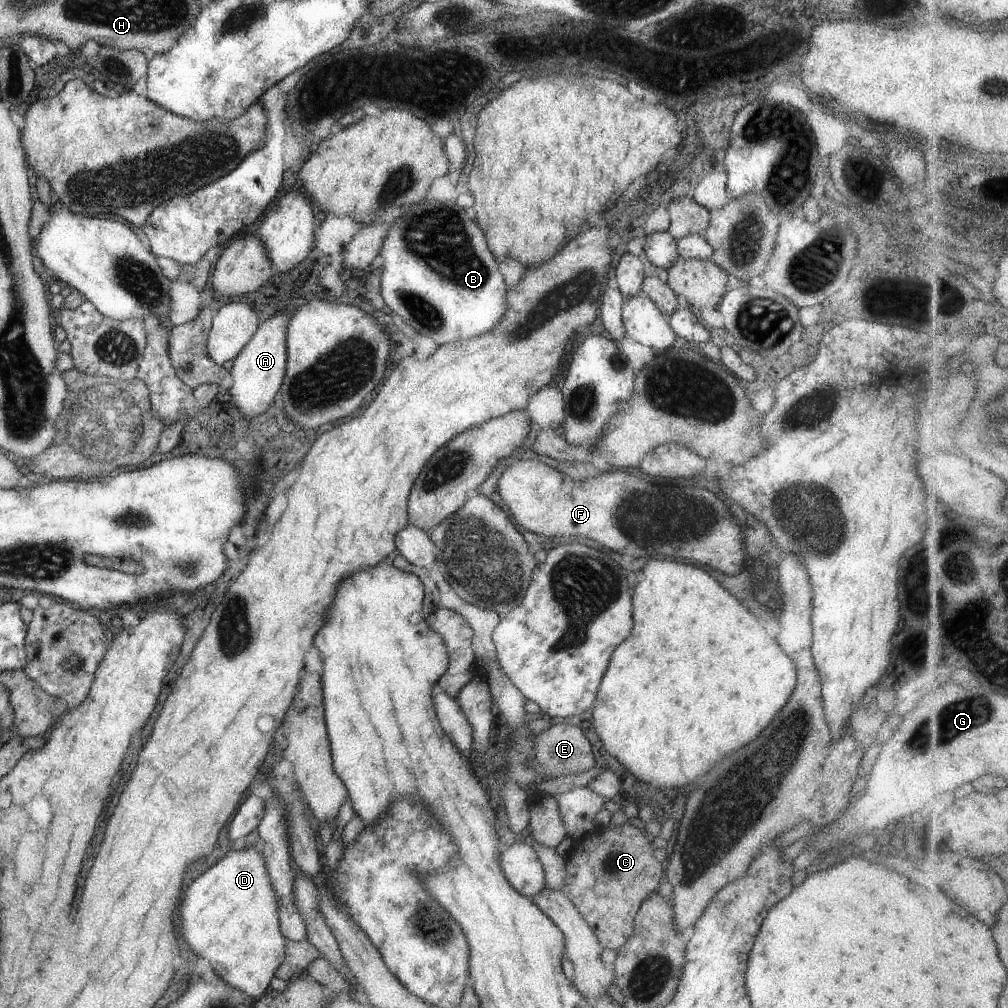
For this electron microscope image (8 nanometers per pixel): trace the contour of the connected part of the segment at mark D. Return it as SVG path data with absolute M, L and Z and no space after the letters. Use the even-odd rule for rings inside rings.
M241 848L241 850L230 849L225 856L219 859L215 864L211 865L205 872L202 872L197 878L194 878L181 892L182 899L179 902L179 906L176 908L179 920L176 923L177 930L179 930L179 936L187 942L189 948L193 951L196 957L204 958L210 964L213 974L221 978L225 984L232 988L238 988L251 996L251 998L259 998L263 993L269 990L269 982L275 974L275 970L279 968L279 964L283 962L283 956L285 956L285 942L287 938L281 934L279 930L279 912L277 912L277 902L275 902L275 890L273 886L269 884L269 878L267 878L267 868L265 868L265 862L263 862L263 856L257 848Z

